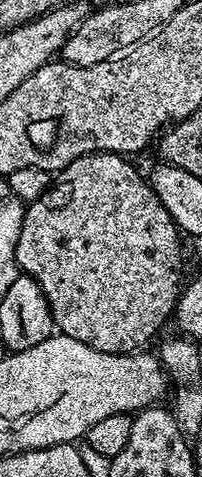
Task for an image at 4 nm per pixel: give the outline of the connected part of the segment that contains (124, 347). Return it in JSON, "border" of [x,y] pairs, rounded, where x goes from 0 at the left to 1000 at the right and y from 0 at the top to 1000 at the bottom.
{"border":[[[455,319],[441,327],[391,327],[347,340],[317,358],[272,371],[277,388],[243,403],[218,403],[163,428],[119,438],[109,482],[89,491],[79,518],[79,551],[94,568],[129,579],[158,579],[213,604],[238,639],[257,652],[257,677],[287,690],[292,702],[342,704],[386,717],[426,717],[465,734],[510,738],[663,738],[718,727],[713,721],[812,677],[837,677],[866,656],[876,635],[901,618],[891,595],[891,501],[896,488],[842,457],[822,432],[782,415],[728,375],[693,371],[693,361],[649,344],[649,333],[564,319]]]}

